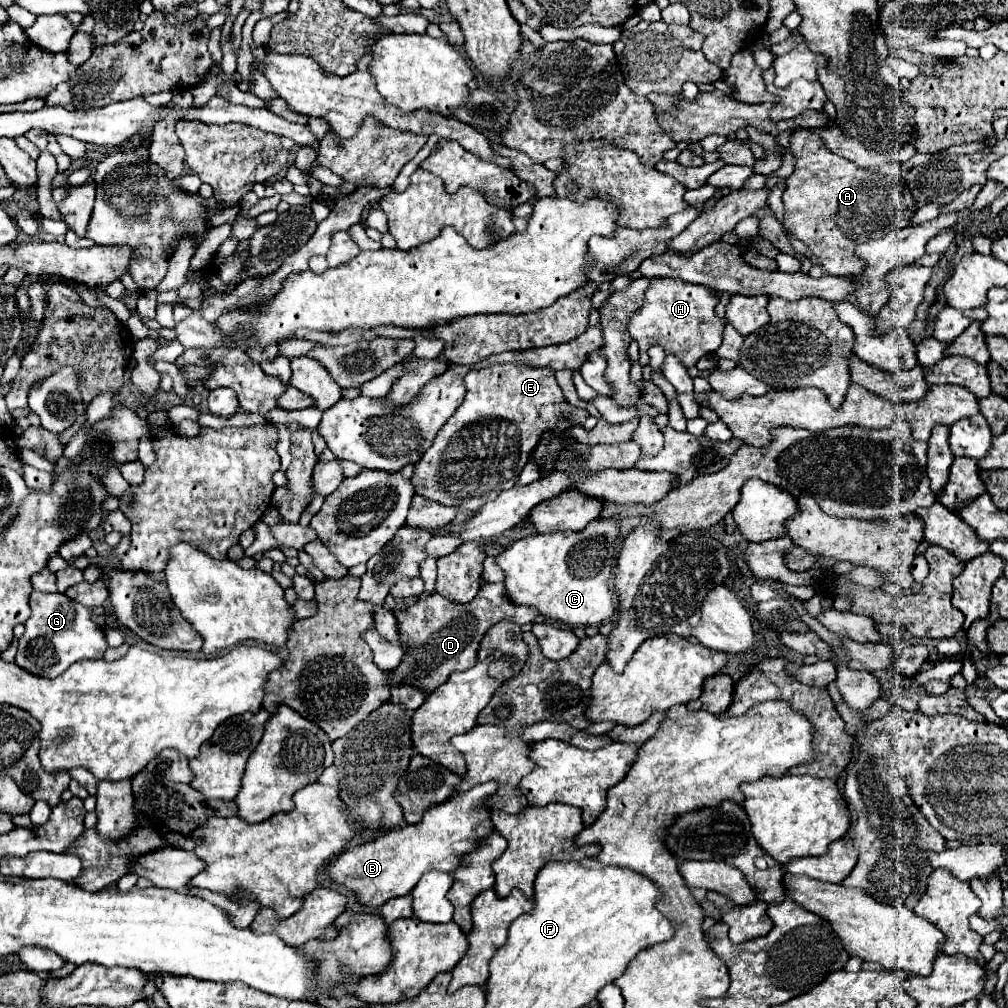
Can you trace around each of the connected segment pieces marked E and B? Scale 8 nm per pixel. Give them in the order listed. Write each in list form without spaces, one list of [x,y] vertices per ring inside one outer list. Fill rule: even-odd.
[[[495,363],[483,369],[471,367],[465,375],[467,395],[459,411],[445,423],[445,427],[435,437],[433,445],[415,463],[415,473],[411,477],[415,491],[425,499],[437,501],[447,507],[461,507],[465,511],[477,511],[487,501],[497,499],[505,489],[511,489],[519,481],[519,473],[529,461],[531,451],[539,443],[545,431],[555,431],[559,419],[569,419],[571,423],[585,423],[589,413],[579,407],[571,407],[555,381],[555,371],[549,367],[531,367],[525,363]]]
[[[495,781],[475,785],[469,791],[453,795],[447,799],[447,803],[429,809],[421,823],[393,829],[375,841],[347,849],[327,867],[329,879],[353,891],[361,905],[379,907],[389,899],[409,895],[421,875],[427,871],[453,873],[455,867],[459,867],[459,857],[473,851],[477,841],[493,831],[485,797],[493,795],[495,791]]]

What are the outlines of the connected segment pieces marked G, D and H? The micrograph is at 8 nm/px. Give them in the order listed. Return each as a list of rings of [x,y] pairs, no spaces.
[[[33,591],[31,617],[25,621],[25,635],[19,639],[15,663],[39,677],[57,677],[81,659],[103,659],[107,641],[103,629],[91,621],[91,613],[63,593]]]
[[[483,585],[477,597],[467,605],[449,603],[445,597],[433,593],[429,599],[421,599],[415,605],[405,605],[397,601],[391,609],[399,623],[401,641],[409,645],[409,651],[403,655],[399,667],[395,671],[387,671],[387,685],[397,687],[401,683],[413,685],[423,693],[431,693],[435,687],[443,685],[451,673],[467,671],[477,663],[479,641],[485,631],[495,623],[507,619],[515,621],[515,605],[503,599],[503,585]]]
[[[653,277],[641,309],[630,319],[628,330],[639,343],[639,351],[647,351],[651,345],[661,345],[667,353],[679,357],[685,367],[693,367],[701,357],[715,353],[721,347],[721,333],[725,321],[715,315],[719,299],[711,289],[701,285],[683,283],[681,279]]]

